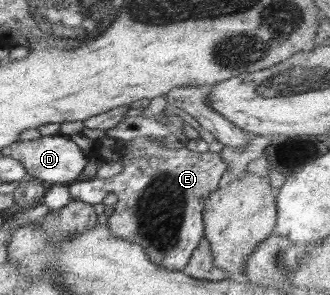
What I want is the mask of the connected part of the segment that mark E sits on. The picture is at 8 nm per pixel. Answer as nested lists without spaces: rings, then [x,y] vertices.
[[[99,136],[93,140],[89,151],[104,162],[113,160],[121,162],[123,171],[114,177],[94,177],[95,186],[91,186],[91,178],[87,182],[73,182],[69,186],[72,200],[96,205],[103,201],[109,193],[115,193],[119,201],[115,205],[115,211],[108,217],[108,227],[111,234],[120,239],[130,240],[140,244],[147,256],[160,267],[170,271],[184,271],[187,263],[191,260],[193,251],[199,246],[204,236],[204,222],[202,219],[203,208],[207,197],[217,190],[222,184],[222,176],[228,169],[227,163],[221,158],[220,153],[212,151],[196,152],[183,147],[181,149],[165,149],[161,142],[165,137],[138,137],[131,141],[122,142],[120,139]]]

